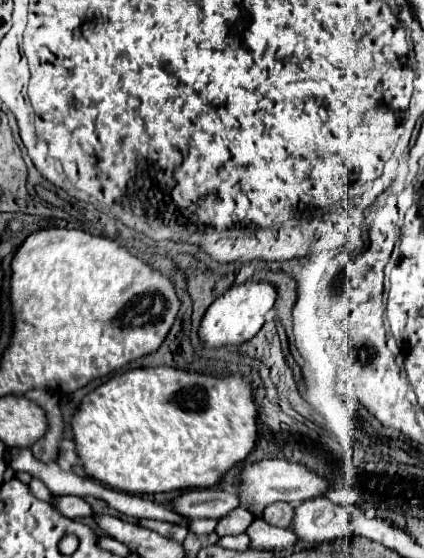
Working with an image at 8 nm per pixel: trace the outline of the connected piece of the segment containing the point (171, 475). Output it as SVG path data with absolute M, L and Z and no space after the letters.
M147 367L147 369L129 369L123 375L111 377L107 383L91 391L83 403L79 413L73 419L73 433L75 433L75 445L77 455L83 461L83 469L89 477L125 491L125 493L169 493L175 489L189 489L189 487L213 487L223 481L225 473L235 467L239 461L247 459L247 455L253 451L257 443L257 421L259 421L259 407L253 397L253 385L243 375L227 375L227 377L211 377L201 373L189 373L173 367Z

